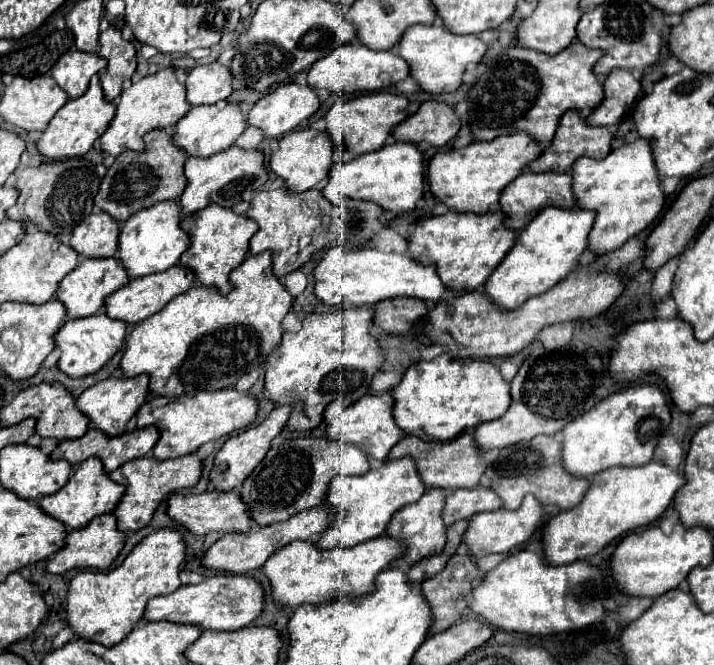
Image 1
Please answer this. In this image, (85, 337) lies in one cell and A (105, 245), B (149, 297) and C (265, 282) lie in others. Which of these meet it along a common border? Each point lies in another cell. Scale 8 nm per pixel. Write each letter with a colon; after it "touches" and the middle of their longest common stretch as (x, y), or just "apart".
A: apart
B: touches (116, 318)
C: touches (125, 340)

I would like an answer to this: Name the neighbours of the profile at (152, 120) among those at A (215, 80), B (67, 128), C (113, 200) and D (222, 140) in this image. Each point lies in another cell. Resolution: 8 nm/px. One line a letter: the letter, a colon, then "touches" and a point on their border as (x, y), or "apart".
A: touches (186, 95)
B: touches (111, 121)
C: touches (143, 140)
D: touches (181, 117)

